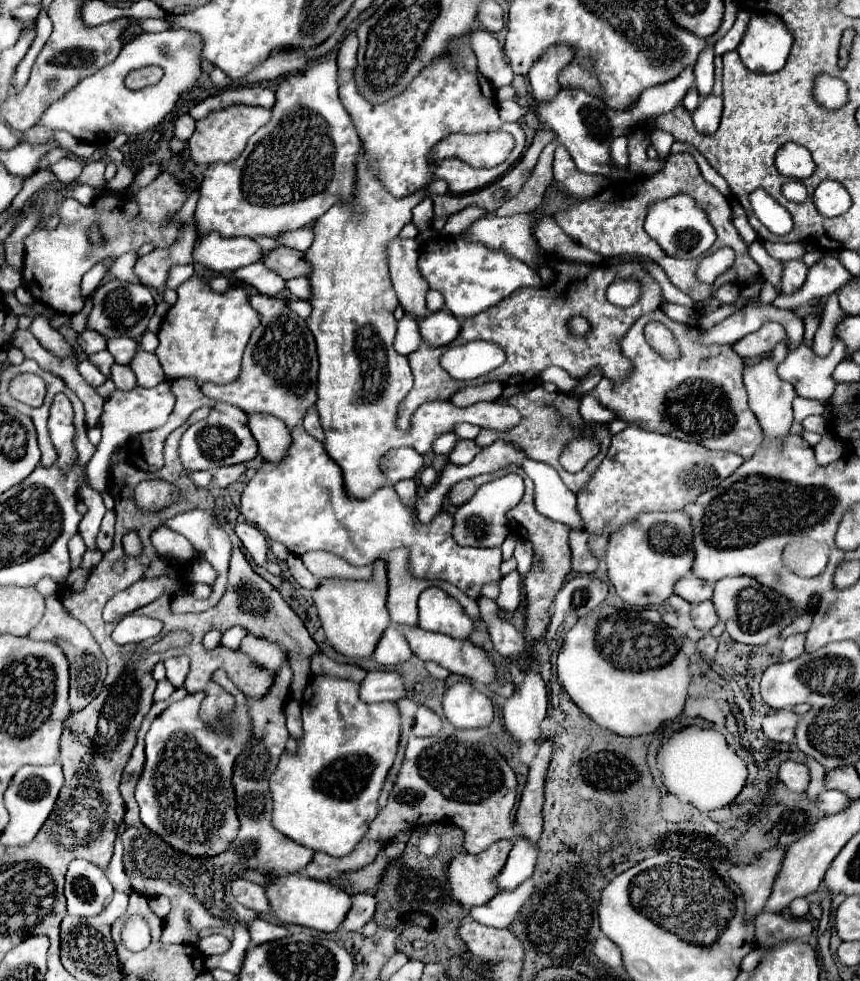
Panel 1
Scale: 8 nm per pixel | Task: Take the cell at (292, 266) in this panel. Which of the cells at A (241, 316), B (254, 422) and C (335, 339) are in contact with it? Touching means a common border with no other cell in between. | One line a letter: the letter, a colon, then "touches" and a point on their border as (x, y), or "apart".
A: apart
B: apart
C: touches (309, 263)

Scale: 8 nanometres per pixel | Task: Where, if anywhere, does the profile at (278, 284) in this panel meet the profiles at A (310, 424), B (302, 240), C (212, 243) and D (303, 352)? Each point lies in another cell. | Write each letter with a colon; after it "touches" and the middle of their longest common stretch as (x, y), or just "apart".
A: apart
B: apart
C: touches (246, 265)
D: touches (268, 295)

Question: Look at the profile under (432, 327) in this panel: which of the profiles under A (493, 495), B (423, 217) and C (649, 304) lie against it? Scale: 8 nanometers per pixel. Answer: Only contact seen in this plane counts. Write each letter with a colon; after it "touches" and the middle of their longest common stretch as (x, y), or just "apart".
A: apart
B: apart
C: touches (458, 333)

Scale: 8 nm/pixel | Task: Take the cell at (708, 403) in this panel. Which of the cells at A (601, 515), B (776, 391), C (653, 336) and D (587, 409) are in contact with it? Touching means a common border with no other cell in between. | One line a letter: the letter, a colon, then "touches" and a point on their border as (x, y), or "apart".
A: touches (686, 441)
B: touches (748, 403)
C: touches (671, 333)
D: touches (603, 405)

